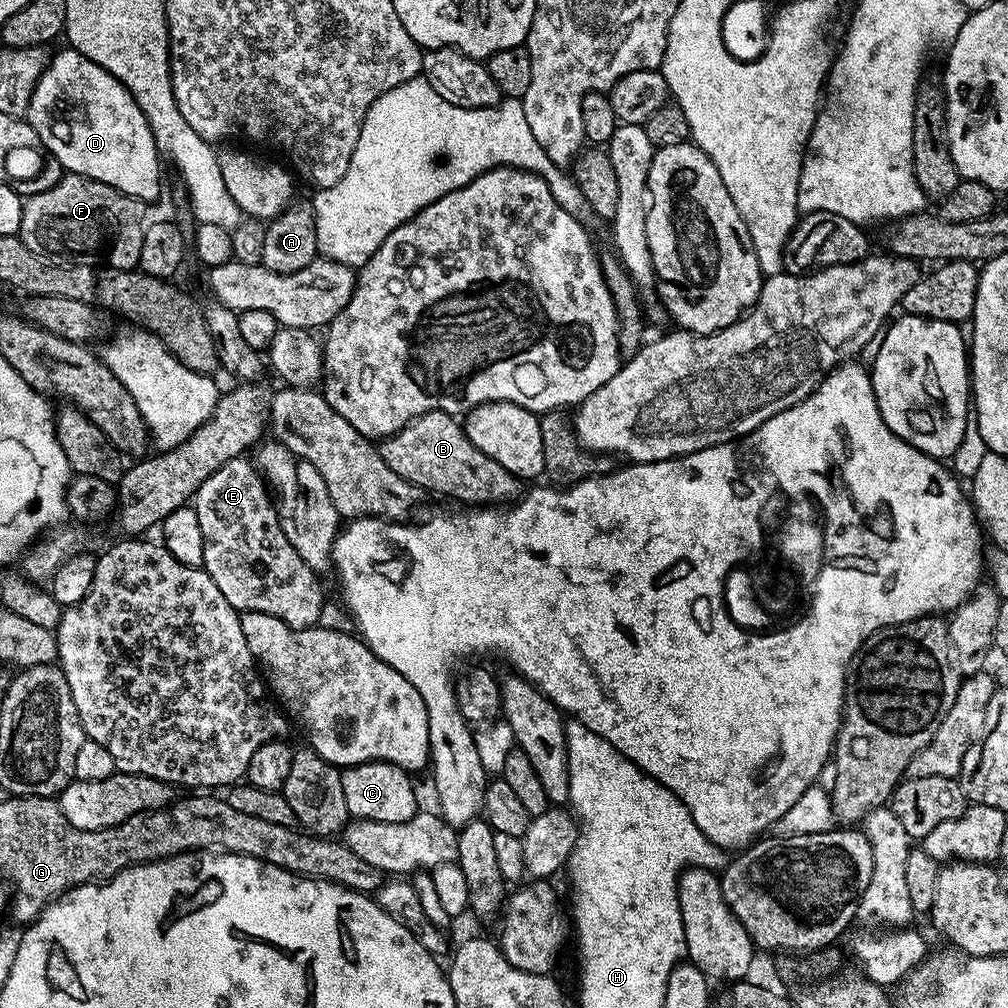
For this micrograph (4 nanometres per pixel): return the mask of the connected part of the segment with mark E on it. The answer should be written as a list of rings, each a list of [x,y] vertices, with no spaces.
[[[247,455],[235,456],[230,462],[226,462],[218,470],[214,470],[214,474],[210,474],[210,478],[202,481],[194,493],[194,507],[198,514],[198,526],[202,526],[202,538],[204,539],[204,562],[202,567],[205,572],[210,574],[210,578],[214,578],[214,582],[218,586],[218,590],[222,590],[226,602],[230,602],[233,608],[237,610],[251,610],[277,616],[293,626],[312,626],[319,621],[316,619],[319,618],[320,611],[324,608],[324,588],[320,585],[321,577],[298,556],[294,547],[290,546],[289,539],[286,538],[286,534],[283,533],[280,525],[279,514],[276,512],[273,497],[270,495],[270,488],[261,475],[259,468]]]

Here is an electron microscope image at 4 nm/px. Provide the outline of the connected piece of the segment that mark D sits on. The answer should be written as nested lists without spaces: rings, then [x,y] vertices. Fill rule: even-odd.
[[[69,46],[62,47],[56,57],[47,61],[40,81],[36,83],[34,94],[28,103],[26,119],[36,131],[39,143],[49,148],[64,169],[86,178],[94,178],[98,182],[106,182],[106,186],[114,186],[122,194],[131,196],[133,201],[156,200],[160,196],[160,159],[162,153],[152,138],[152,129],[147,123],[140,122],[137,128],[120,128],[132,112],[137,111],[135,100],[131,95],[112,96],[105,102],[104,108],[88,108],[88,92],[92,92],[100,84],[101,68]]]

